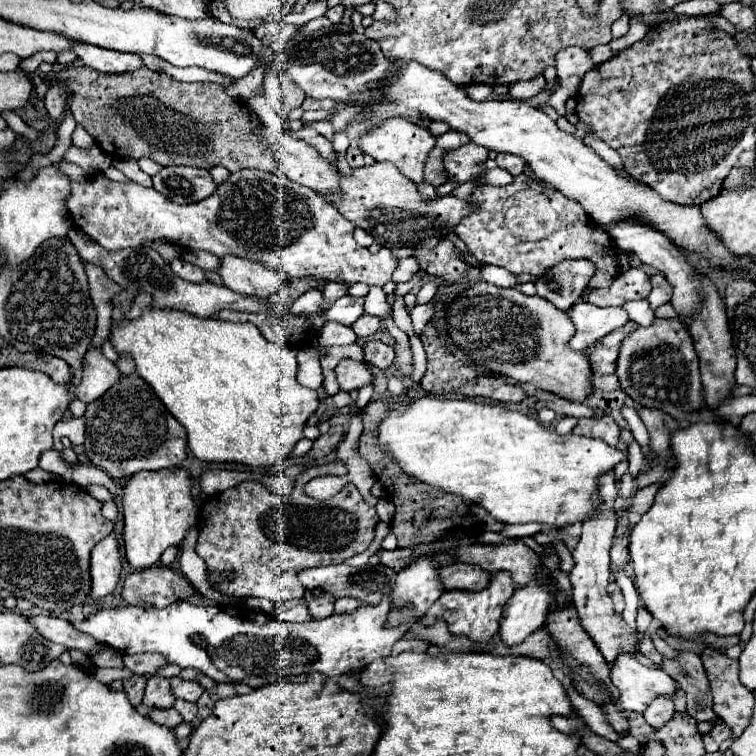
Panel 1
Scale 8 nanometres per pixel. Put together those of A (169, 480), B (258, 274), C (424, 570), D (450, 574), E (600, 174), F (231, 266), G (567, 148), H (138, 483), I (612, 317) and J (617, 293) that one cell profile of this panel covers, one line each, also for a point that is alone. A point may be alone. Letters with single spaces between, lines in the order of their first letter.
A H
B F
C
D
E G
I
J

